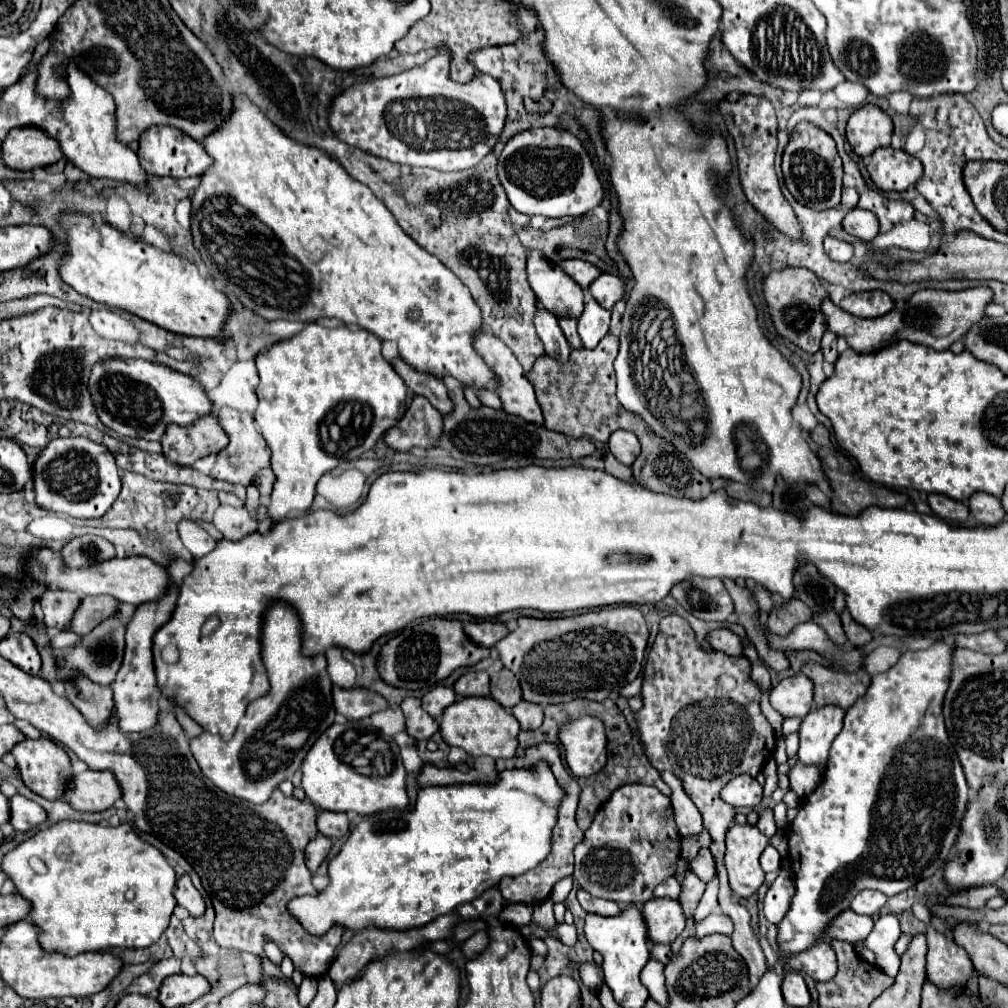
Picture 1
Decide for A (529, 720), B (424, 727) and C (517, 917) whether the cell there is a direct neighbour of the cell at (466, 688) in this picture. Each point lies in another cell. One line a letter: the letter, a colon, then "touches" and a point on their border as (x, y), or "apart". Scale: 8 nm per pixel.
A: apart
B: apart
C: apart

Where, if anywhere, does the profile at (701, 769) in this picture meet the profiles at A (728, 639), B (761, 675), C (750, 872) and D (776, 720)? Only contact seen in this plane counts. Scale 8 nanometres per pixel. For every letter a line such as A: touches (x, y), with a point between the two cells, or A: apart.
A: touches (726, 652)
B: touches (750, 673)
C: touches (725, 865)
D: touches (766, 717)

